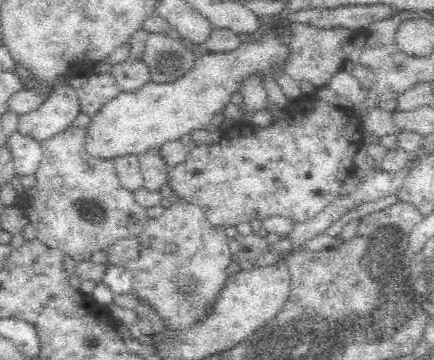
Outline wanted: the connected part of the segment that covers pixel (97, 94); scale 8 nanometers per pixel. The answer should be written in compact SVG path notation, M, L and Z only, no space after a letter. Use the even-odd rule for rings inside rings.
M99 73L85 78L85 83L76 89L84 114L94 116L107 101L115 99L122 92L110 73Z

